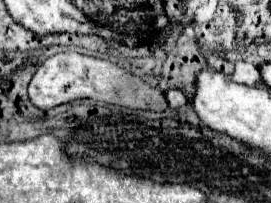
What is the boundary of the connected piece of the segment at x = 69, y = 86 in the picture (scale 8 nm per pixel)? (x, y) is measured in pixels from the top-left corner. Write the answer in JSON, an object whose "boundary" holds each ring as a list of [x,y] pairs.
{"boundary":[[[72,51],[58,53],[46,59],[34,73],[32,83],[28,87],[28,95],[30,95],[30,101],[42,111],[74,99],[84,99],[84,97],[104,101],[104,103],[114,103],[120,107],[130,107],[130,109],[148,109],[148,111],[168,109],[168,101],[160,89],[150,87],[142,79],[130,75],[128,71],[124,71],[122,67],[106,59],[96,59],[96,57],[72,53]]]}

